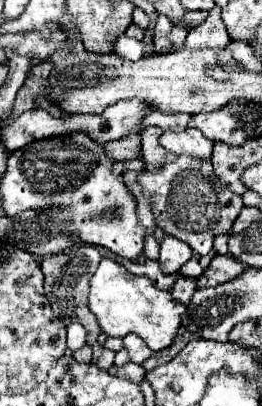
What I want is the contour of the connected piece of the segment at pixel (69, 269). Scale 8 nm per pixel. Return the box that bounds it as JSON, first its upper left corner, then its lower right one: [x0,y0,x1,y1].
[42,244,116,370]

